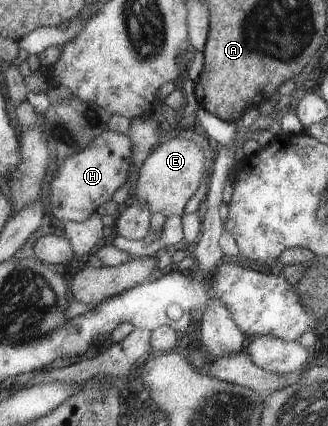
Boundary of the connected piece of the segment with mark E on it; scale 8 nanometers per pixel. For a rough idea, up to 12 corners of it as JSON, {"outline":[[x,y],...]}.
{"outline":[[167,135],[139,167],[133,197],[182,217],[202,149]]}

